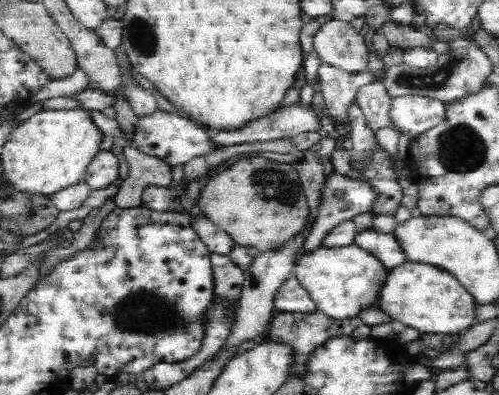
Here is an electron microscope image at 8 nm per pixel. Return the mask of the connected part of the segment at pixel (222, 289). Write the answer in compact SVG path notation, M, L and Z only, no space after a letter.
M211 254L215 282L215 299L225 310L225 320L230 329L236 323L240 297L244 286L244 271L238 268L229 256Z

